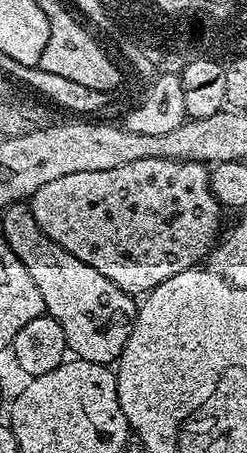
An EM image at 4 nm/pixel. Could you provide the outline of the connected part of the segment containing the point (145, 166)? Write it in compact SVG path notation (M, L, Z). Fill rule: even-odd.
M150 158L149 160L133 160L133 164L121 164L121 168L105 168L105 172L69 172L69 176L61 176L57 180L52 180L49 184L41 184L37 192L29 199L29 205L37 224L65 252L77 256L77 260L85 260L89 268L97 268L101 276L109 276L117 288L121 288L132 296L146 296L153 288L157 288L169 276L177 276L177 272L185 272L198 267L206 259L207 255L215 249L217 239L220 237L219 213L221 207L215 194L211 191L211 170L201 162L182 162L172 158Z

